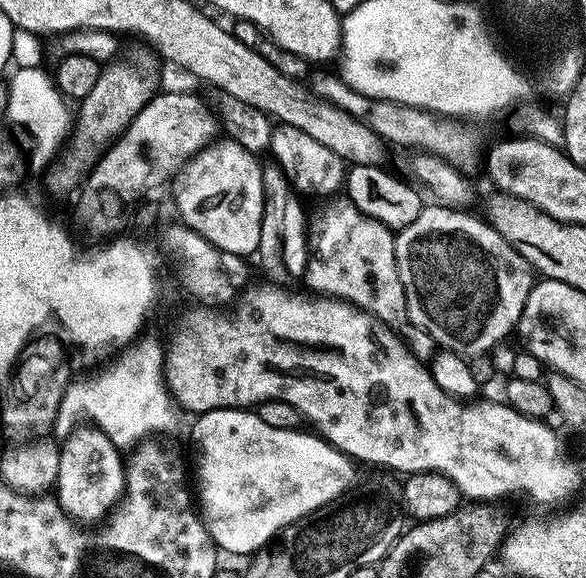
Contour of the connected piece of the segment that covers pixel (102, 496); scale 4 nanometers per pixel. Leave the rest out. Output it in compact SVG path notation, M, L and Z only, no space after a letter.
M95 426L87 427L77 427L67 437L69 440L59 445L60 461L54 483L54 496L64 515L81 525L103 521L111 513L124 491L126 475L122 458L120 462L121 453L108 441L104 432Z

